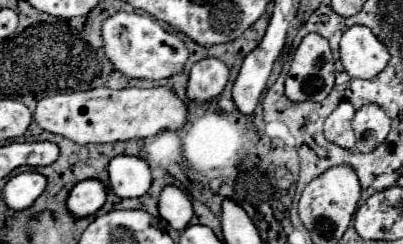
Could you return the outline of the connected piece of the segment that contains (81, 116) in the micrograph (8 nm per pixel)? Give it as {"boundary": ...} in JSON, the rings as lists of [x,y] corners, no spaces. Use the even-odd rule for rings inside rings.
{"boundary":[[[168,87],[152,89],[90,89],[46,97],[37,103],[34,121],[44,131],[62,135],[74,143],[116,143],[138,137],[152,137],[164,129],[178,129],[186,121],[184,103]]]}

